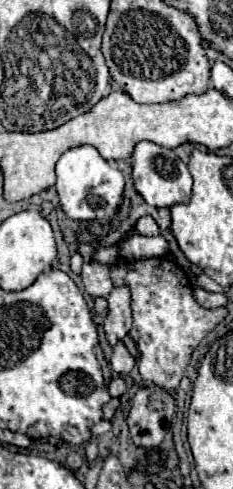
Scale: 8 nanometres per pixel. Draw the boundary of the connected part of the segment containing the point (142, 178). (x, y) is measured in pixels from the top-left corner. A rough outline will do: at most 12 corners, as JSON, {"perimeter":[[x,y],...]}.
{"perimeter":[[139,142],[133,184],[149,206],[187,202],[193,180],[171,148]]}

